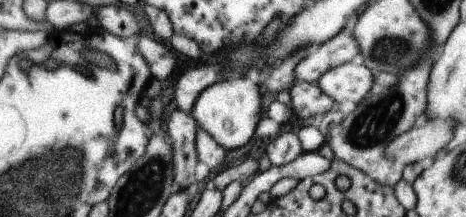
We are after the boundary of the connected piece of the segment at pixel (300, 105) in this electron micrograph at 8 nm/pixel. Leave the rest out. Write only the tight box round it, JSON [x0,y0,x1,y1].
[289,81,337,119]

